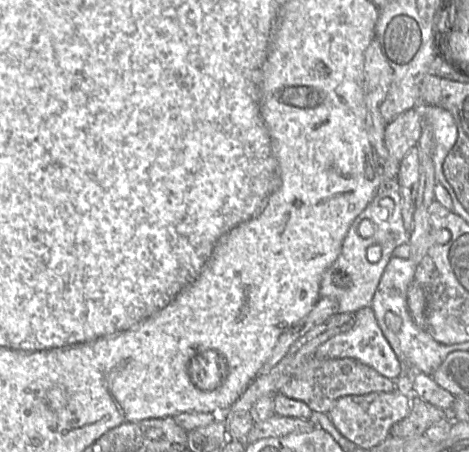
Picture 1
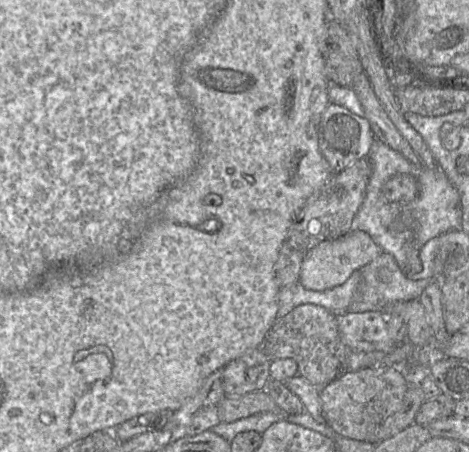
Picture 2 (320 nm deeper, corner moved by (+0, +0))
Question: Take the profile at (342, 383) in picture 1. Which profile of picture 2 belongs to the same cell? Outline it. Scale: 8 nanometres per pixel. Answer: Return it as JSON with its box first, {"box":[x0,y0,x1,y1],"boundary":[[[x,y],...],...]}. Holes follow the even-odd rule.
{"box":[261,304,353,388],"boundary":[[[314,304],[300,305],[276,320],[267,333],[261,350],[270,361],[284,358],[295,360],[298,375],[317,388],[322,388],[342,375],[344,362],[353,352],[339,336],[337,317],[326,308]]]}

